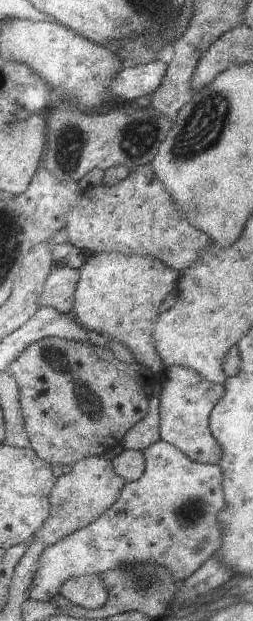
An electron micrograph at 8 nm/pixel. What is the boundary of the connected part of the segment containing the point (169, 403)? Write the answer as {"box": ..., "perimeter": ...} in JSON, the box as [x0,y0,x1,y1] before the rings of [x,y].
{"box":[159,365,225,465],"perimeter":[[[173,365],[164,368],[163,375],[159,377],[162,382],[160,394],[160,440],[176,446],[185,456],[193,462],[217,465],[221,460],[222,446],[215,440],[210,428],[208,418],[211,409],[216,402],[225,394],[225,387],[221,383],[212,383],[203,378],[195,369],[189,367]]]}

